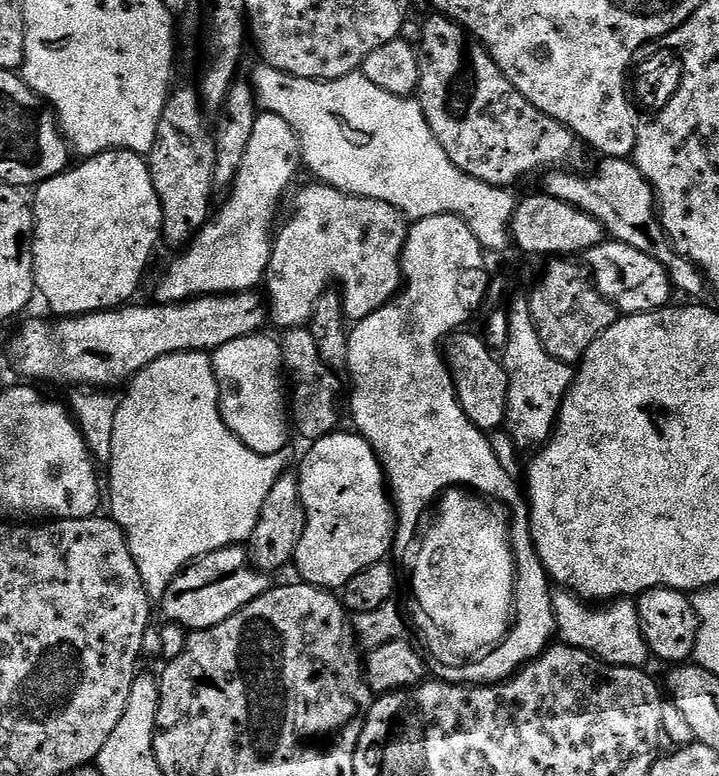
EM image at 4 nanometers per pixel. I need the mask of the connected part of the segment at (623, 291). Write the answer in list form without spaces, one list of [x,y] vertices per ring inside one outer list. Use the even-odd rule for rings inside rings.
[[[609,239],[597,248],[590,249],[586,253],[586,260],[592,267],[591,279],[596,291],[621,313],[659,312],[673,303],[674,285],[666,269],[654,257],[647,256],[630,245]]]

